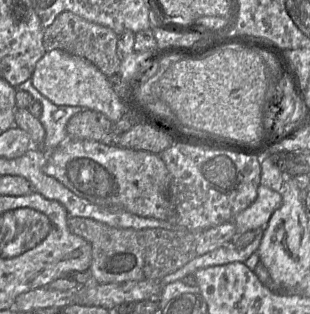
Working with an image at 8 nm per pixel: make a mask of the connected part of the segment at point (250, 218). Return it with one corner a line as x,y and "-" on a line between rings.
260,185
256,200
230,222
234,223
238,235
266,227
272,214
281,204
282,196
279,192

